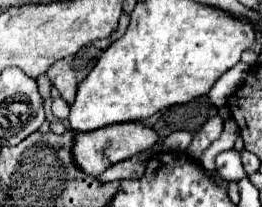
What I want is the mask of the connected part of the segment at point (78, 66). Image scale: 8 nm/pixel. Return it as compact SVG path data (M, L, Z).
M90 43L82 51L56 61L48 69L48 77L52 79L54 87L62 93L64 101L68 101L68 103L74 101L78 83L92 71L92 67L98 61L100 53L102 51L98 49L98 43Z

